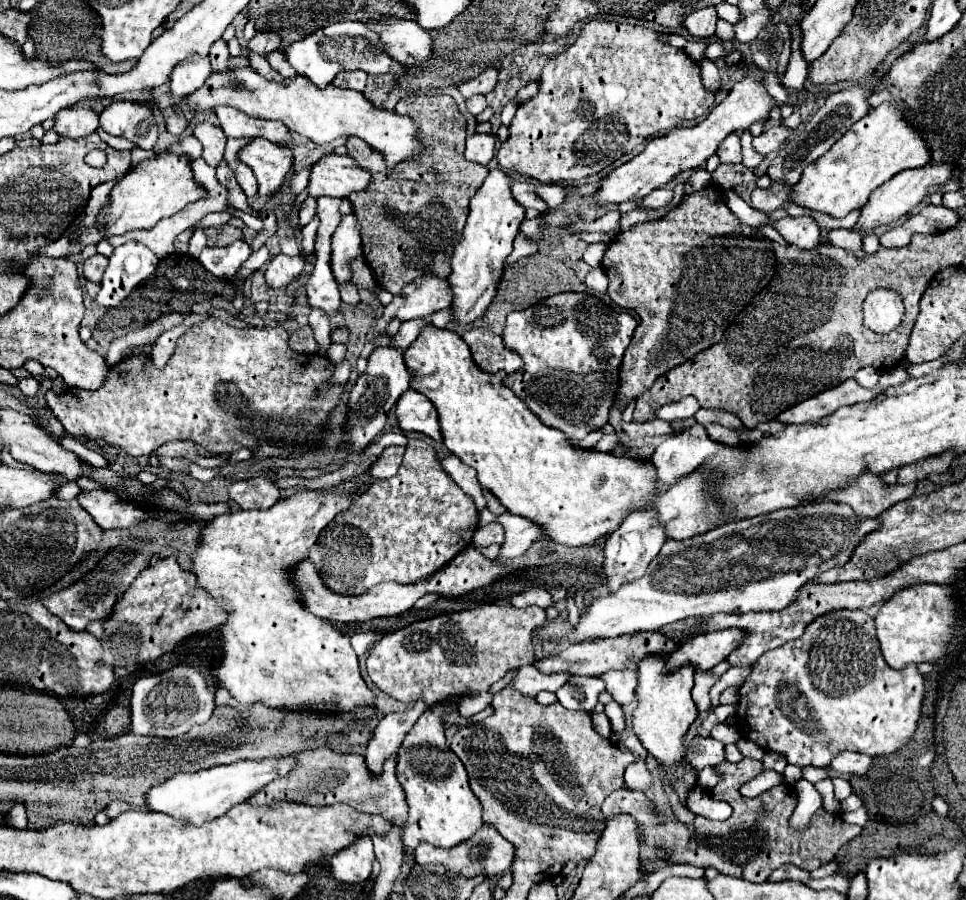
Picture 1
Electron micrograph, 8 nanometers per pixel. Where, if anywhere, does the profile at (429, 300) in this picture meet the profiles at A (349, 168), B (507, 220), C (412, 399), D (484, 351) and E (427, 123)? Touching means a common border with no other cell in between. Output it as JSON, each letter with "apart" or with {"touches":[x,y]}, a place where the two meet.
{"A":"apart","B":{"touches":[451,292]},"C":"apart","D":"apart","E":{"touches":[421,276]}}

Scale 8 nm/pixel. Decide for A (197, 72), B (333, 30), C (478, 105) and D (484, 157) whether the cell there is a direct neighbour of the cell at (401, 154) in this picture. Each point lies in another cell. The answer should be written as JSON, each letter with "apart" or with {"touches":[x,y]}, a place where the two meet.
{"A":{"touches":[196,91]},"B":{"touches":[314,83]},"C":"apart","D":"apart"}

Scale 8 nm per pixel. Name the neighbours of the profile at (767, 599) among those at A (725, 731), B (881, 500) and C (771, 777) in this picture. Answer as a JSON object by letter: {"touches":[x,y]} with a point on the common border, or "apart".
{"A":"apart","B":{"touches":[851,507]},"C":"apart"}

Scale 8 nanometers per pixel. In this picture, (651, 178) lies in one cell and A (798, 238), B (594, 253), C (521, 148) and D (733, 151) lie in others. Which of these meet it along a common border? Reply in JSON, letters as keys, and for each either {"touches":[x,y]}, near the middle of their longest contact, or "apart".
{"A":"apart","B":"apart","C":{"touches":[675,127]},"D":{"touches":[725,138]}}

